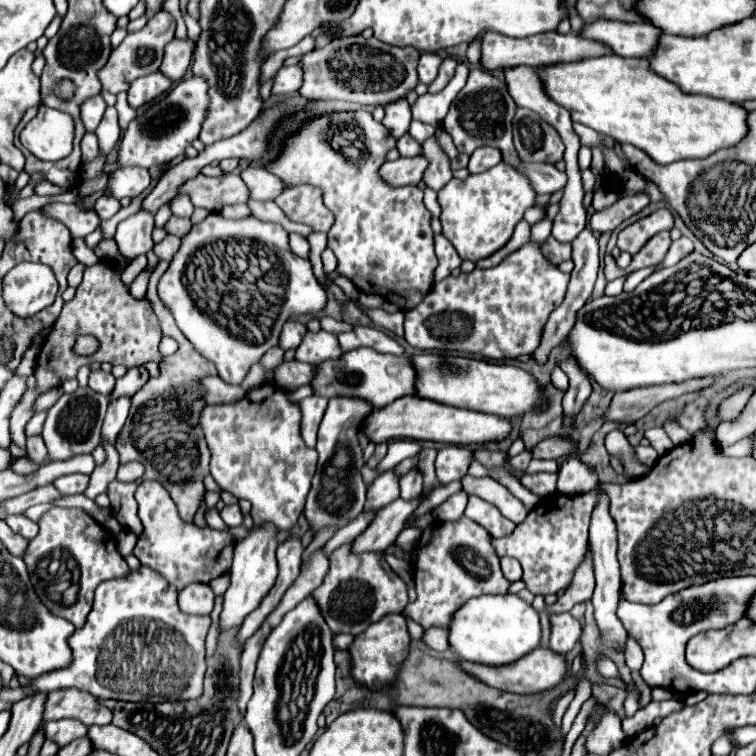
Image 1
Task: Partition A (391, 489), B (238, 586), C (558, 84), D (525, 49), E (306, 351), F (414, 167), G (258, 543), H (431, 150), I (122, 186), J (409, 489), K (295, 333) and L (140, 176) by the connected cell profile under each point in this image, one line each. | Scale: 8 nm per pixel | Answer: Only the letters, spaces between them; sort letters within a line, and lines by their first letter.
A
B G
C
D
E
F
H
I L
J
K

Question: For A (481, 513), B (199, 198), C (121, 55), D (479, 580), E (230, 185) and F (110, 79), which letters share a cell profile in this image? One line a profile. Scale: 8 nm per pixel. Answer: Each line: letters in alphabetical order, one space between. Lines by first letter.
A
B E
C F
D

